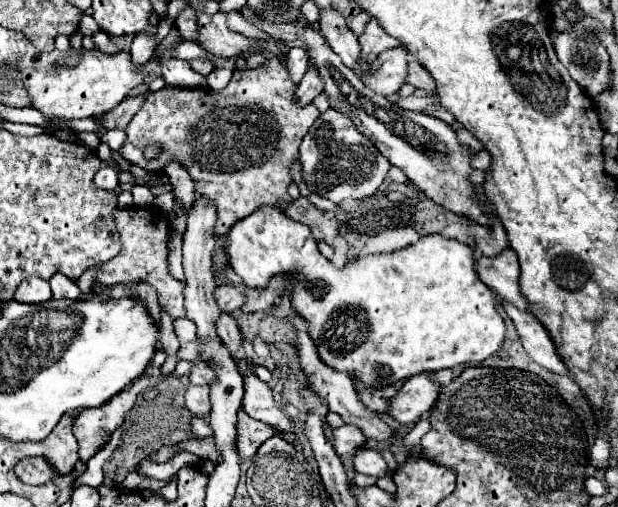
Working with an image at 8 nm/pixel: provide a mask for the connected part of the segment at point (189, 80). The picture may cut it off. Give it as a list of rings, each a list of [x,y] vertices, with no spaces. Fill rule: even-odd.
[[[159,58],[163,66],[163,76],[167,86],[177,86],[177,88],[209,88],[207,76],[199,74],[197,70],[191,68],[189,62],[177,60],[177,58]]]

